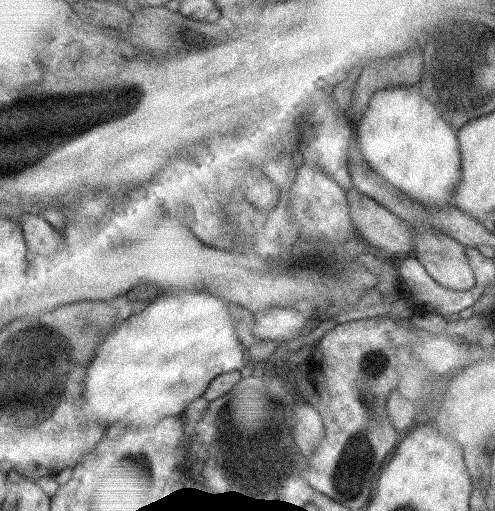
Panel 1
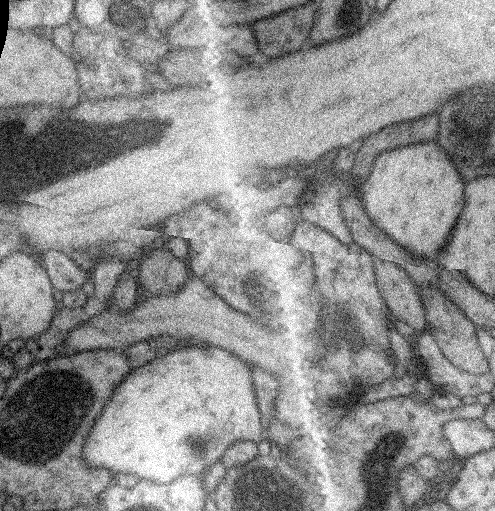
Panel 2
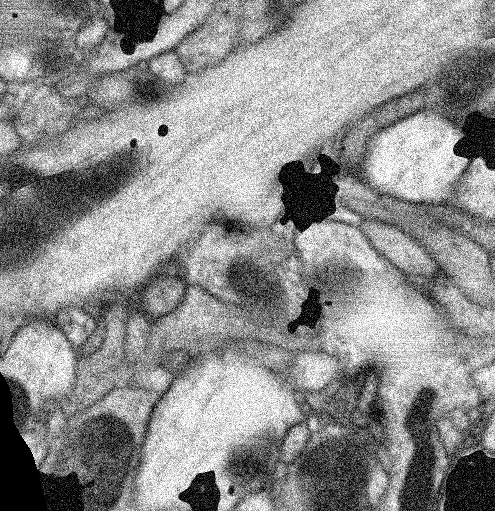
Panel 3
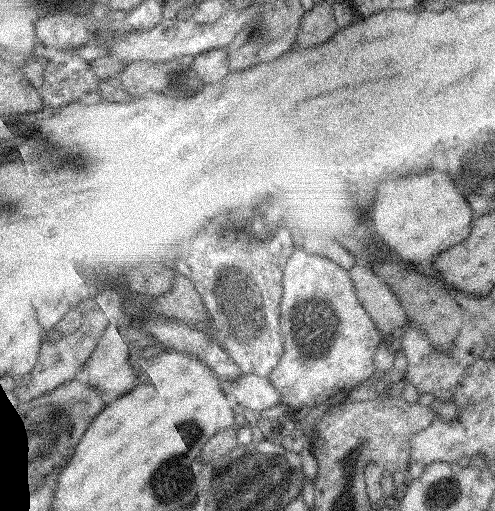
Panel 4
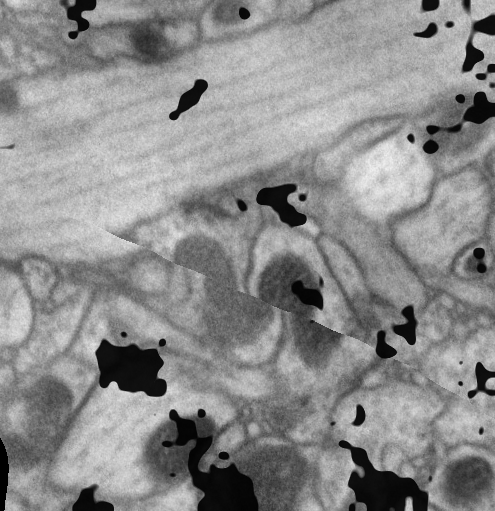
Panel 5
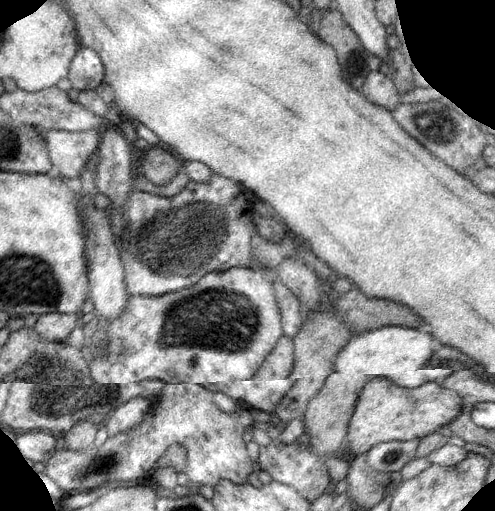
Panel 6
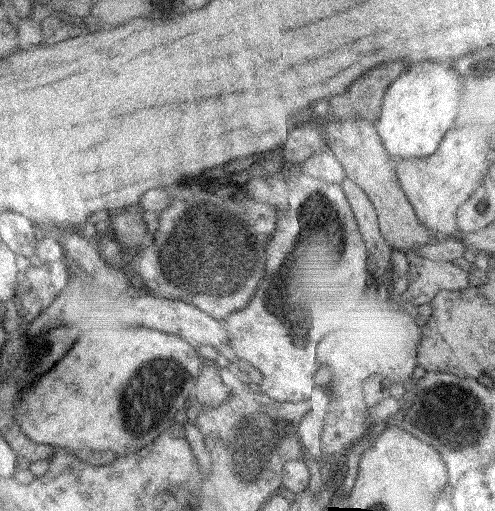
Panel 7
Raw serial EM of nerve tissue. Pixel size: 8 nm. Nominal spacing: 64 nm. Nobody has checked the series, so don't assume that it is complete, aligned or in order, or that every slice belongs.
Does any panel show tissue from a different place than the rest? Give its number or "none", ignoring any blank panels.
none

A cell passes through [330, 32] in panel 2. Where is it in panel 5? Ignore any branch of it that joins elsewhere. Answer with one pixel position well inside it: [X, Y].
[299, 2]

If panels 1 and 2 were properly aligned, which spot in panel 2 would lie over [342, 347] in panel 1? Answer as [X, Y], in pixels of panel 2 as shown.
[362, 430]

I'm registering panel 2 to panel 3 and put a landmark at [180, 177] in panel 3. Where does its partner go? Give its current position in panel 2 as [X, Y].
[191, 154]

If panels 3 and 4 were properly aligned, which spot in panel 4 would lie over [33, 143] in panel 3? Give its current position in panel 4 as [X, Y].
[56, 110]

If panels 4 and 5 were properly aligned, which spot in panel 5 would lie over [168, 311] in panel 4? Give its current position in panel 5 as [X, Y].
[158, 310]

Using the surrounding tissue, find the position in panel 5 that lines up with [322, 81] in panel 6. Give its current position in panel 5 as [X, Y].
[136, 81]

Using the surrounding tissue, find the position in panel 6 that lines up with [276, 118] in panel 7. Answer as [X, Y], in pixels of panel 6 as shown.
[326, 229]

